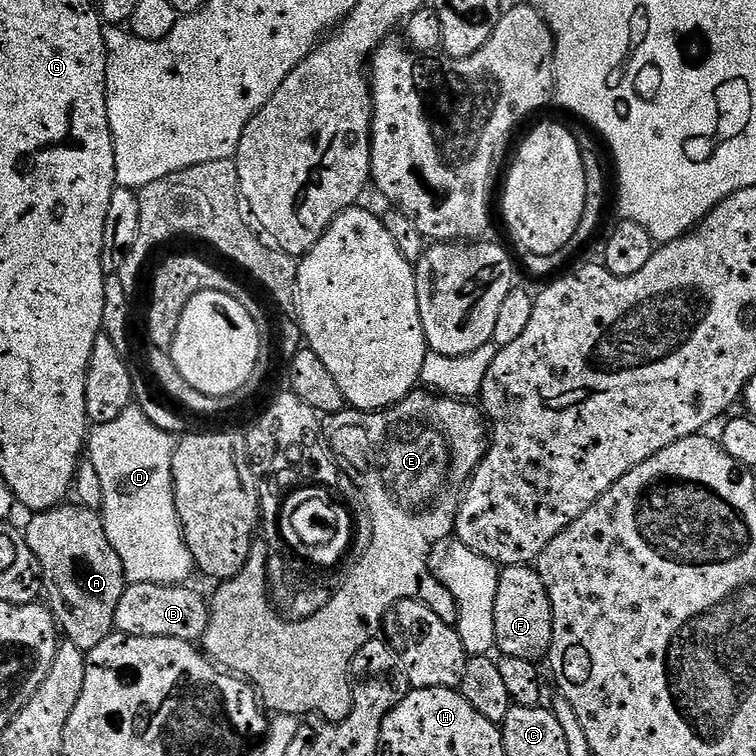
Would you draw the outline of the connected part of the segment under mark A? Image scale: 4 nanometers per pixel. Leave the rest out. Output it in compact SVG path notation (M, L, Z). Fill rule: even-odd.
M65 502L45 512L37 512L31 519L23 533L40 566L42 592L46 597L47 607L51 608L63 639L74 642L74 646L78 646L86 654L91 648L98 646L98 642L113 635L116 627L114 610L118 610L118 598L122 598L126 587L122 558L118 558L118 550L110 546L103 515L95 508L85 508L79 502Z

